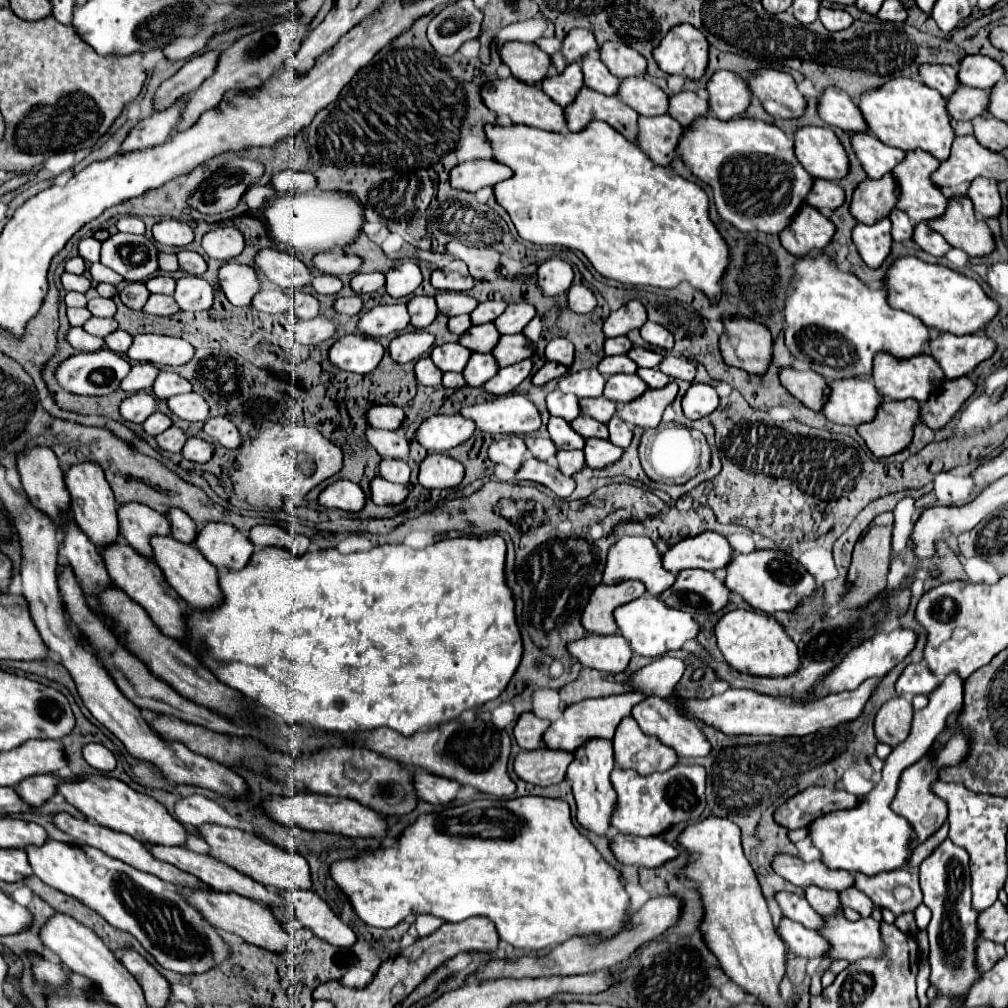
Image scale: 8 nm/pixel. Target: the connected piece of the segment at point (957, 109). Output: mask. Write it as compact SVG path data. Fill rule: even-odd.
M959 86L947 98L947 112L955 120L971 120L977 114L985 112L987 98L989 98L987 90L979 90L979 88L971 88L971 86Z

